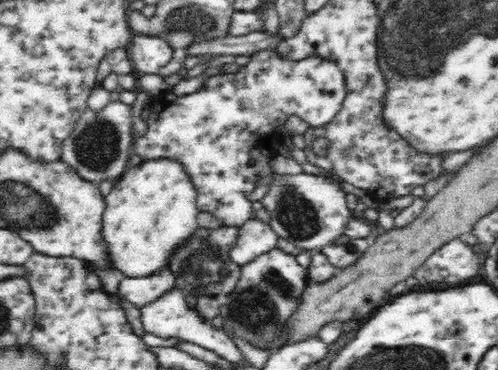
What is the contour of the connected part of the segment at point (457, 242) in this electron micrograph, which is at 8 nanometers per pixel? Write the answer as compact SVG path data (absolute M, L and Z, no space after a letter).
M455 236L433 250L411 276L417 278L417 284L457 286L469 282L469 276L477 276L479 268L481 262L475 248Z

